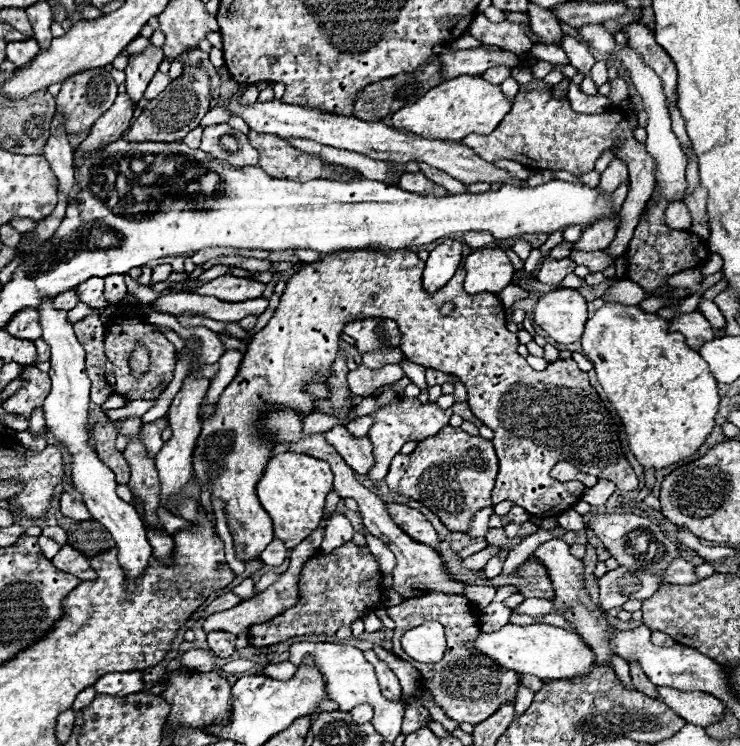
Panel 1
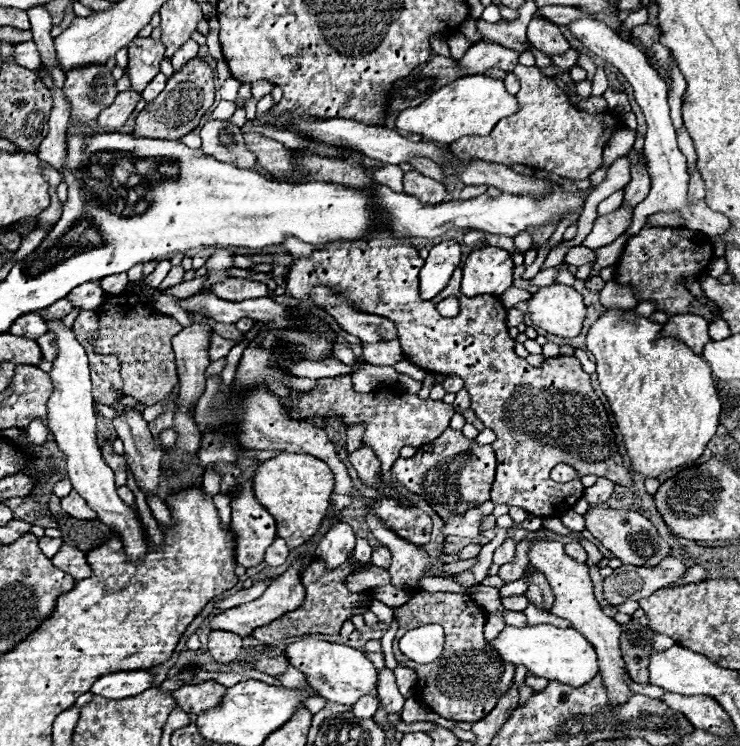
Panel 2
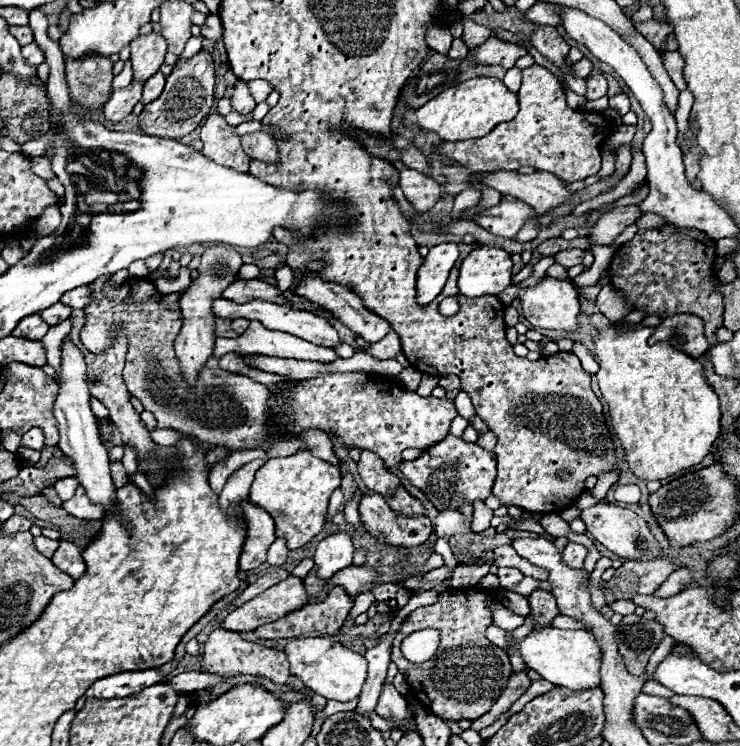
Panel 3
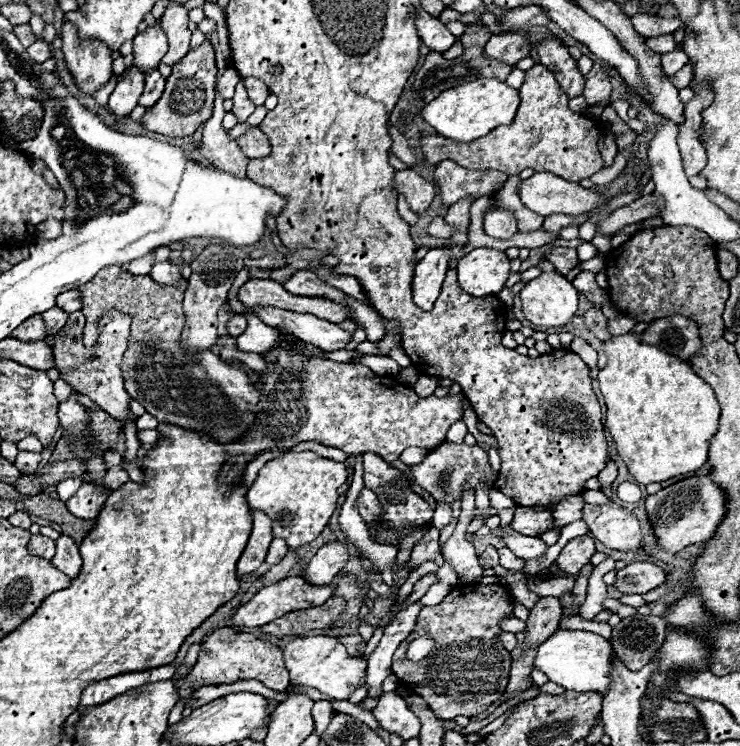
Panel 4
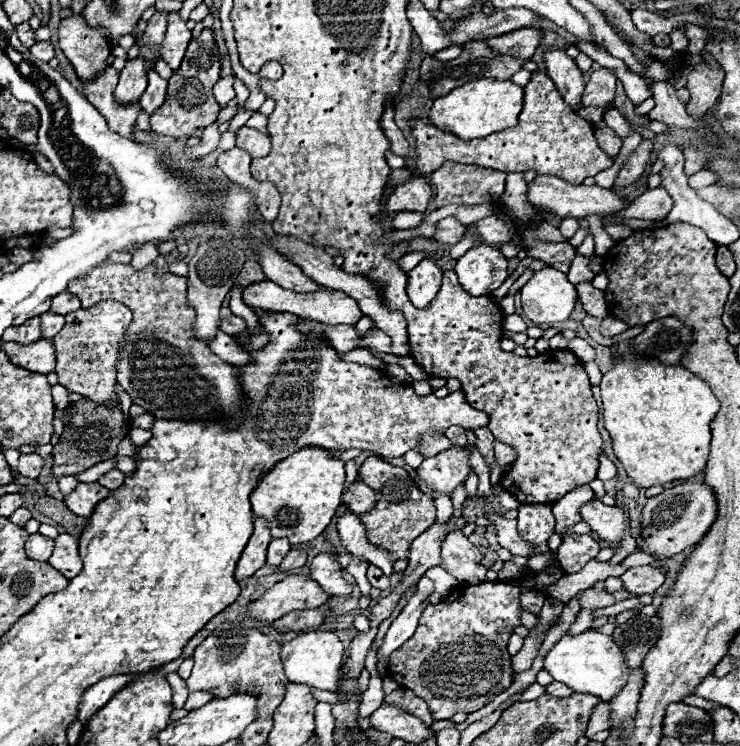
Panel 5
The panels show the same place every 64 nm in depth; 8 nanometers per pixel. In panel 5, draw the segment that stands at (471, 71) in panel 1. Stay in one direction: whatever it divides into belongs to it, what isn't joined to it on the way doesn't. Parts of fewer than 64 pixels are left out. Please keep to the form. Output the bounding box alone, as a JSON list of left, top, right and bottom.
[488,28,542,58]

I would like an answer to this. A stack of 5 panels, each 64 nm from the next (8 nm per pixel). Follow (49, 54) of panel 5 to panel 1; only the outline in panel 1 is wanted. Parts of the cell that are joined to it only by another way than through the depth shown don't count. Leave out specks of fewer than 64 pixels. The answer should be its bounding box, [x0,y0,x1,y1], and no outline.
[6,40,38,66]

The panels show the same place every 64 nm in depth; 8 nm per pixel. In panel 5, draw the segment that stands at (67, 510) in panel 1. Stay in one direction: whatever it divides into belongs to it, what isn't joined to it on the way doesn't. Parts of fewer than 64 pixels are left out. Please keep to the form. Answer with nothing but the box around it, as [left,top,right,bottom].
[64,482,110,518]

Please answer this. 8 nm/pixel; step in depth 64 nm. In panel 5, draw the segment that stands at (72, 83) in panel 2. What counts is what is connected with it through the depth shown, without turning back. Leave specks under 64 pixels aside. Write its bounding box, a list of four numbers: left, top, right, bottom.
[58,14,112,82]

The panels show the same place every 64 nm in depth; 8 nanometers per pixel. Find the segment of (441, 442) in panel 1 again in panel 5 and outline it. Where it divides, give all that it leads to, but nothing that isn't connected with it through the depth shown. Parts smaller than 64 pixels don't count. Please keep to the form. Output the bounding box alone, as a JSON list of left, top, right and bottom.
[418,448,472,494]

